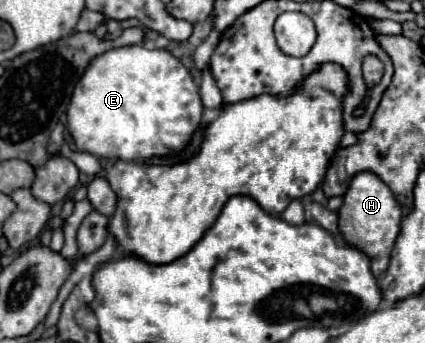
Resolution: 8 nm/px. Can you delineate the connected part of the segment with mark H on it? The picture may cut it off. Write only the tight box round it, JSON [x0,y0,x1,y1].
[338,171,402,277]

